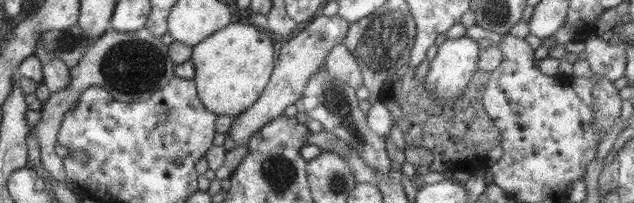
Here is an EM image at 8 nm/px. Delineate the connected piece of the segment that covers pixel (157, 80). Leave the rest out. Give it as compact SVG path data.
M109 26L99 38L91 42L77 64L68 68L67 88L50 93L42 103L39 121L29 129L28 141L37 140L42 168L55 180L66 184L62 158L55 154L53 146L64 114L77 102L83 90L90 86L103 87L121 104L131 100L144 101L169 82L174 75L173 68L174 64L168 58L168 46L164 46L161 39L153 36L144 26L135 31L115 31Z

